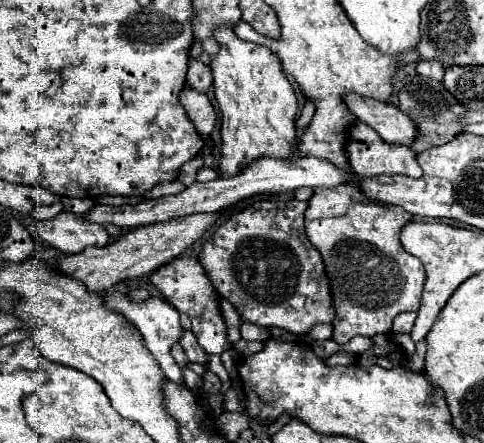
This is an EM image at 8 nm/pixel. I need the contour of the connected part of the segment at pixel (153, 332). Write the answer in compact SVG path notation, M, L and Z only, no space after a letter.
M124 293L106 295L106 303L108 303L108 307L118 309L120 313L124 313L124 315L140 329L146 347L148 347L150 353L158 359L158 363L160 363L160 367L164 369L166 377L168 377L170 381L178 383L182 388L186 388L182 371L180 371L180 367L174 363L174 359L172 359L172 355L170 355L172 345L176 345L176 343L180 341L180 335L184 333L184 329L182 329L182 325L180 325L180 313L178 313L178 309L174 309L172 305L168 305L166 301L162 301L162 299L158 299L158 297L150 297L150 299L144 301L144 303L132 303Z

